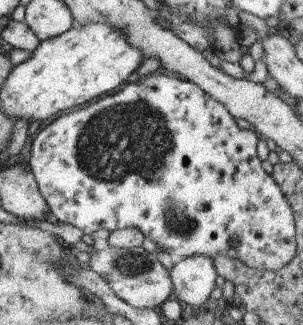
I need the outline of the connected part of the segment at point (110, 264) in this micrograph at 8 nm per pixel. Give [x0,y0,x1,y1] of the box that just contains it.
[88,247,172,308]

